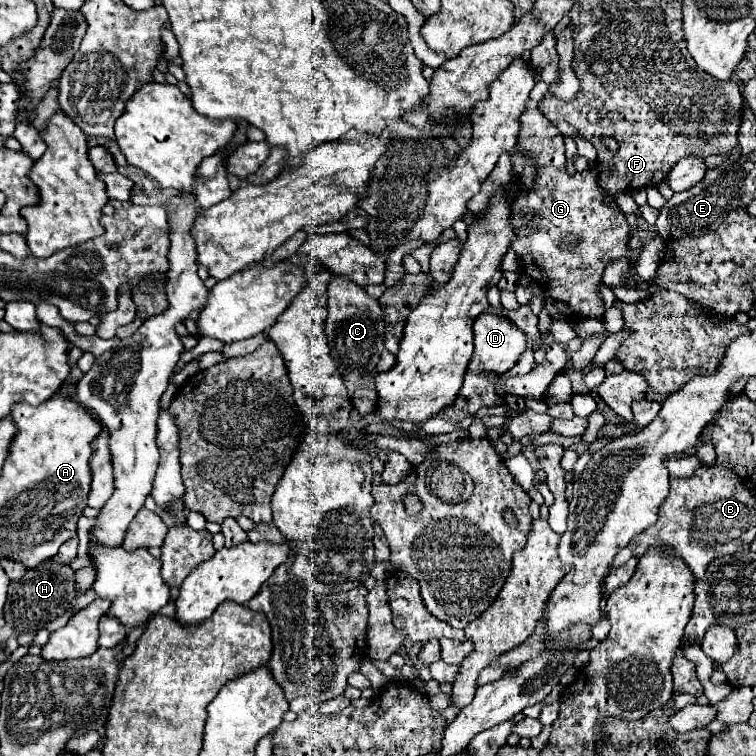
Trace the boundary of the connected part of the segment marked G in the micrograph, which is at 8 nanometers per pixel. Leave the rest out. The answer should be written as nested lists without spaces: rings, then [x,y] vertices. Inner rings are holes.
[[[531,106],[523,112],[517,148],[499,158],[493,172],[481,184],[481,192],[469,200],[467,208],[473,214],[483,214],[485,208],[489,208],[489,200],[501,192],[501,188],[511,186],[511,156],[517,152],[525,152],[531,160],[535,160],[537,174],[535,184],[529,190],[517,190],[511,200],[513,212],[509,222],[513,222],[517,232],[511,248],[521,260],[523,270],[535,282],[545,282],[549,296],[569,308],[571,320],[595,318],[603,322],[605,300],[599,292],[599,286],[603,284],[603,270],[617,258],[633,260],[629,224],[615,204],[605,204],[605,198],[611,198],[613,194],[603,190],[597,182],[597,162],[583,172],[573,176],[567,174],[563,136],[555,124],[545,120],[539,108]]]

